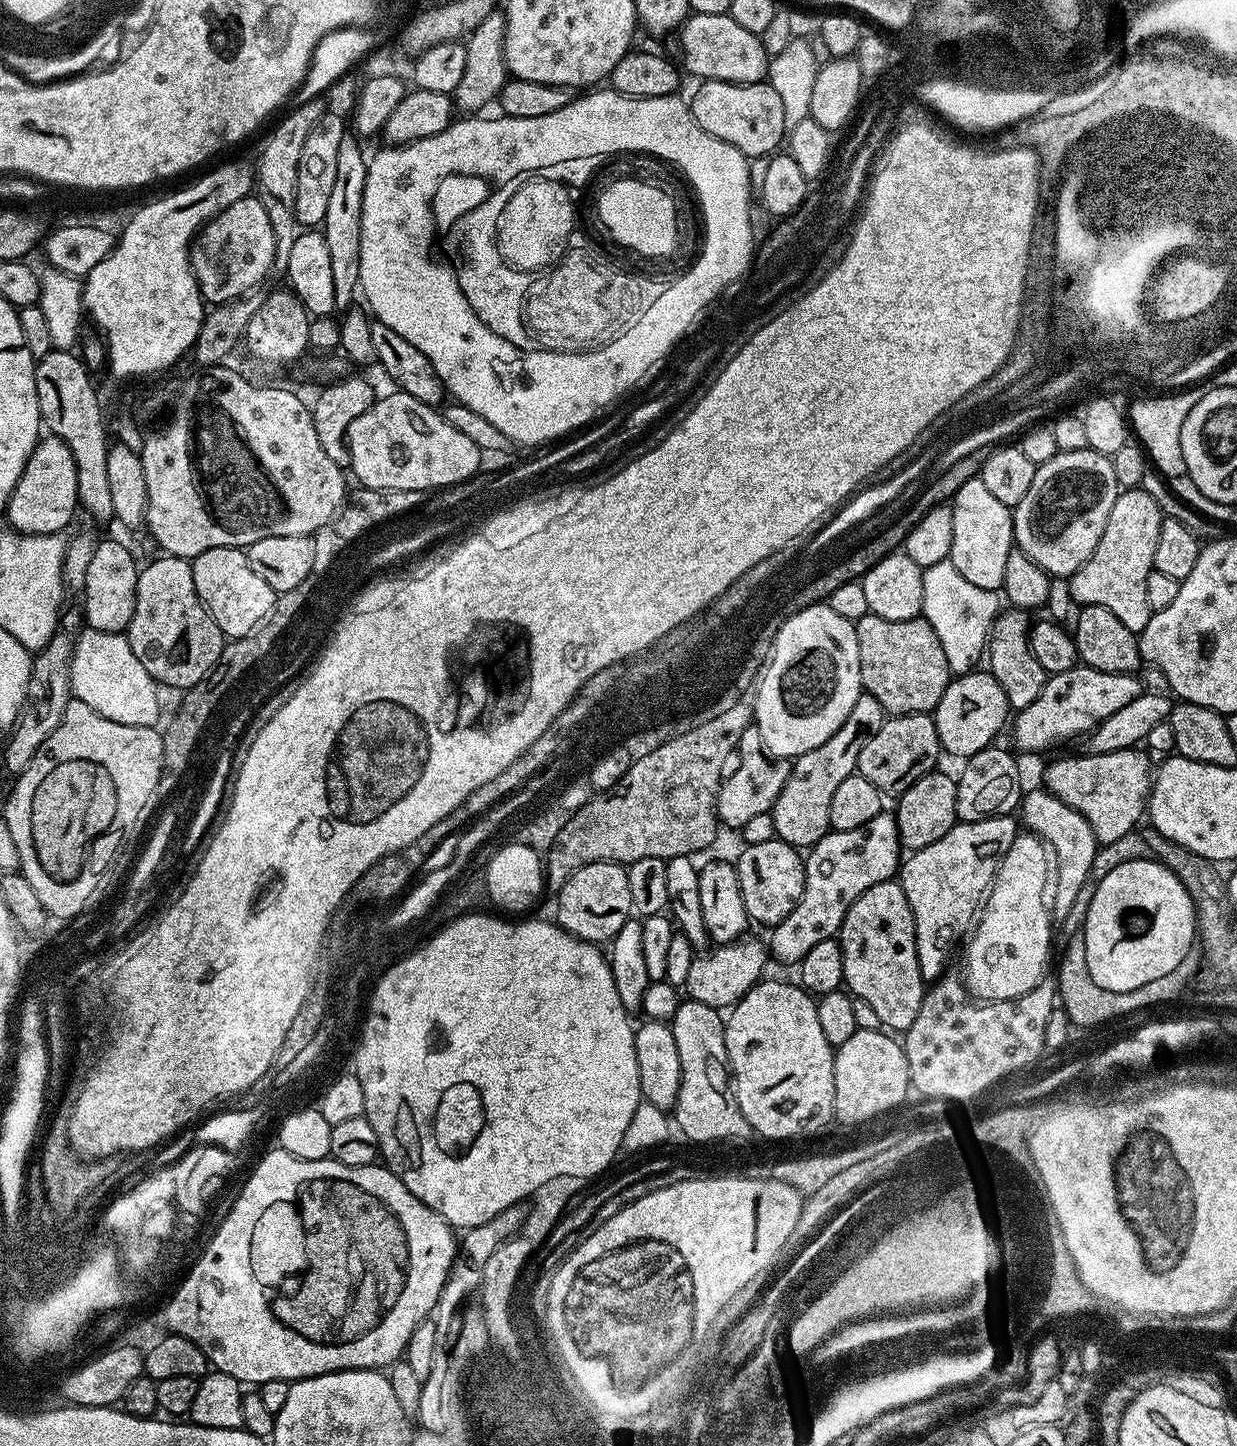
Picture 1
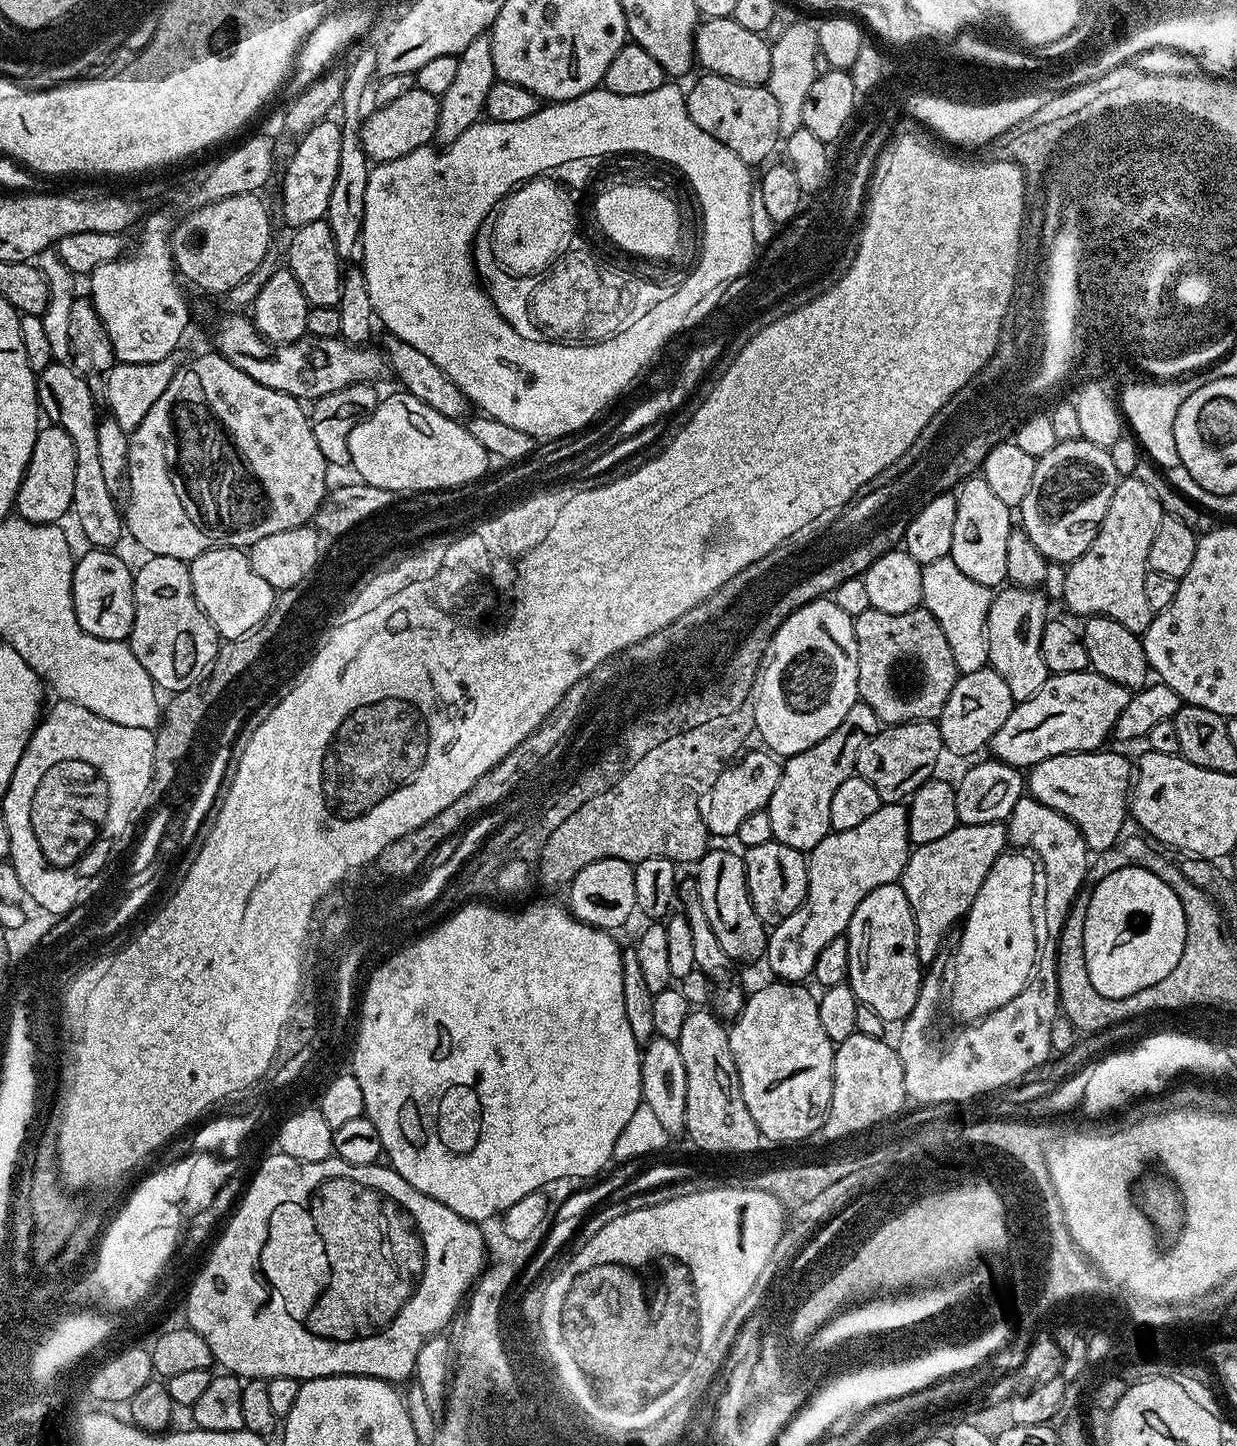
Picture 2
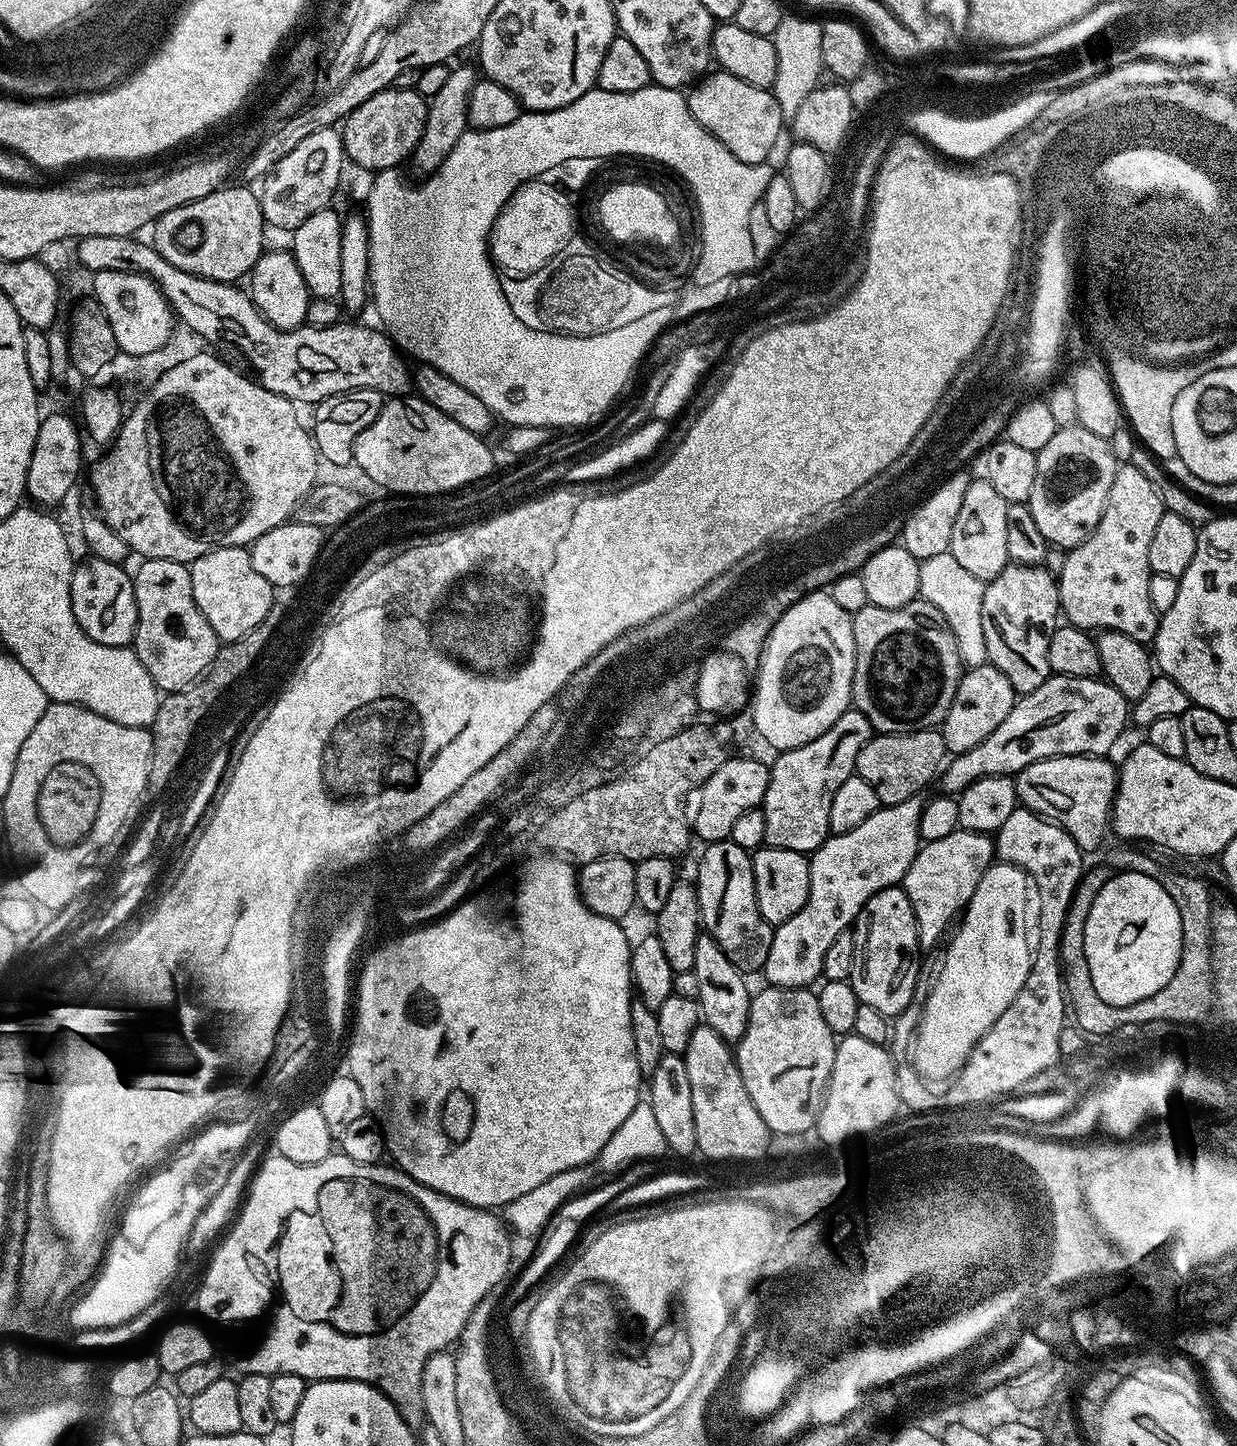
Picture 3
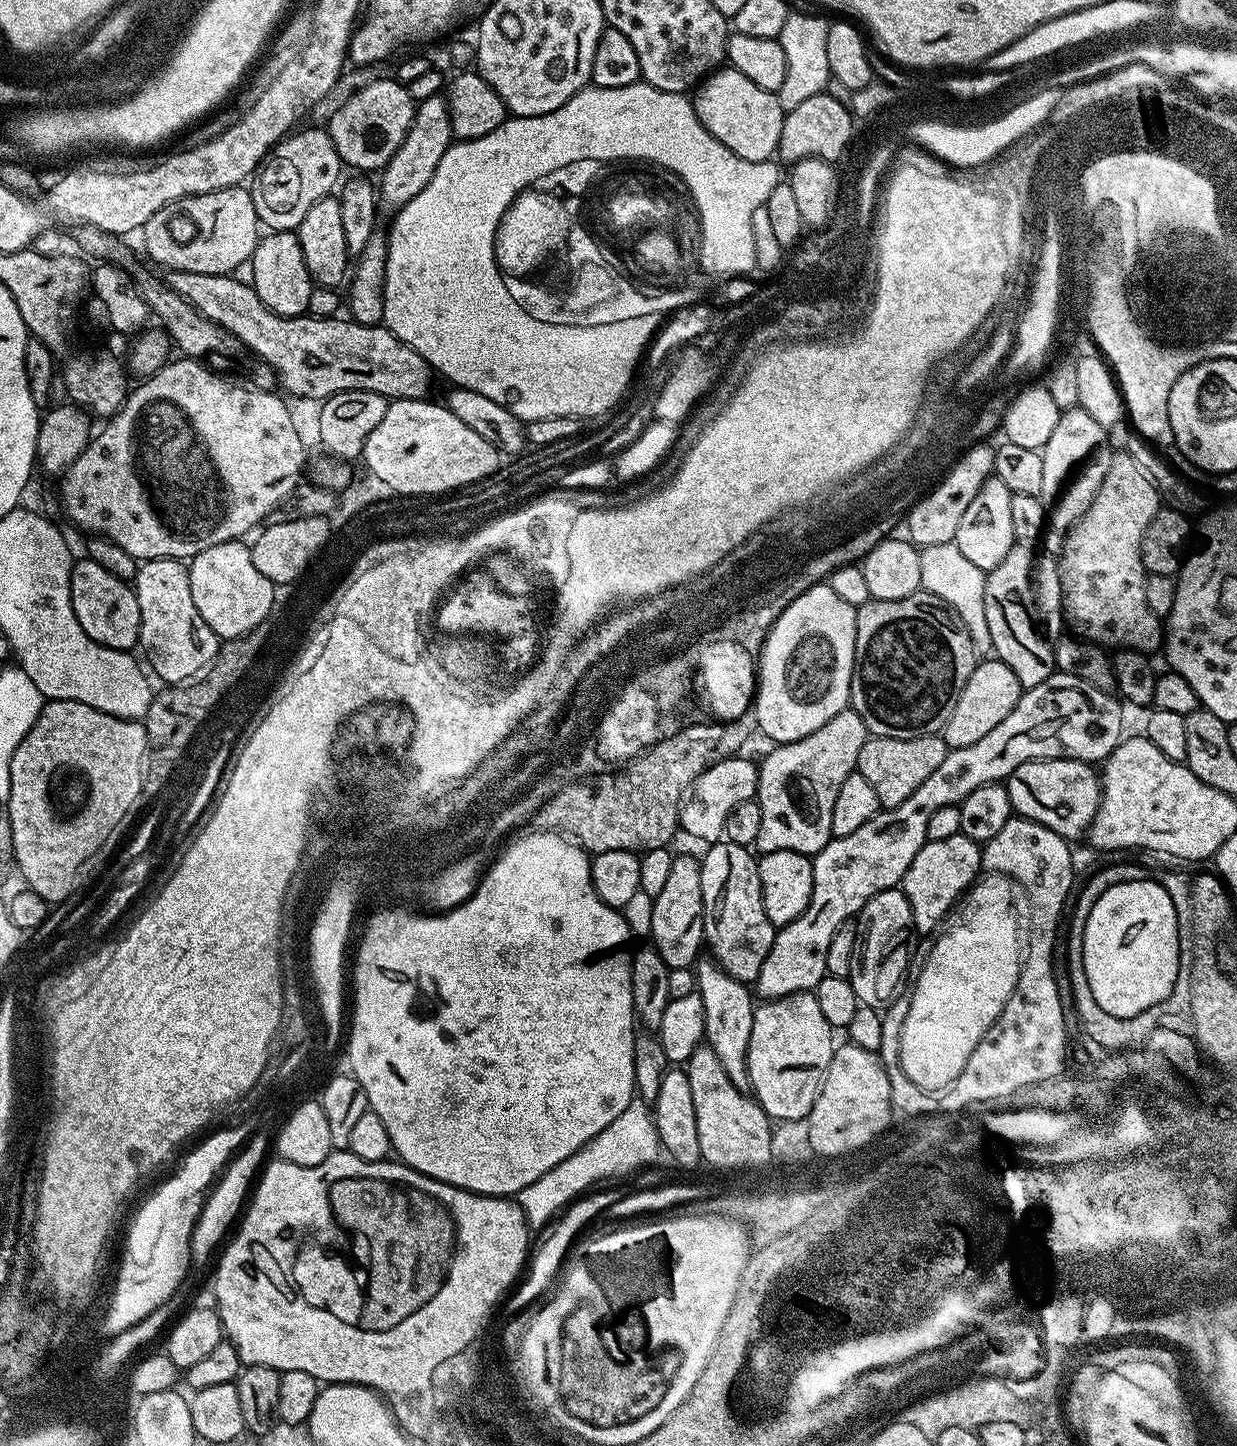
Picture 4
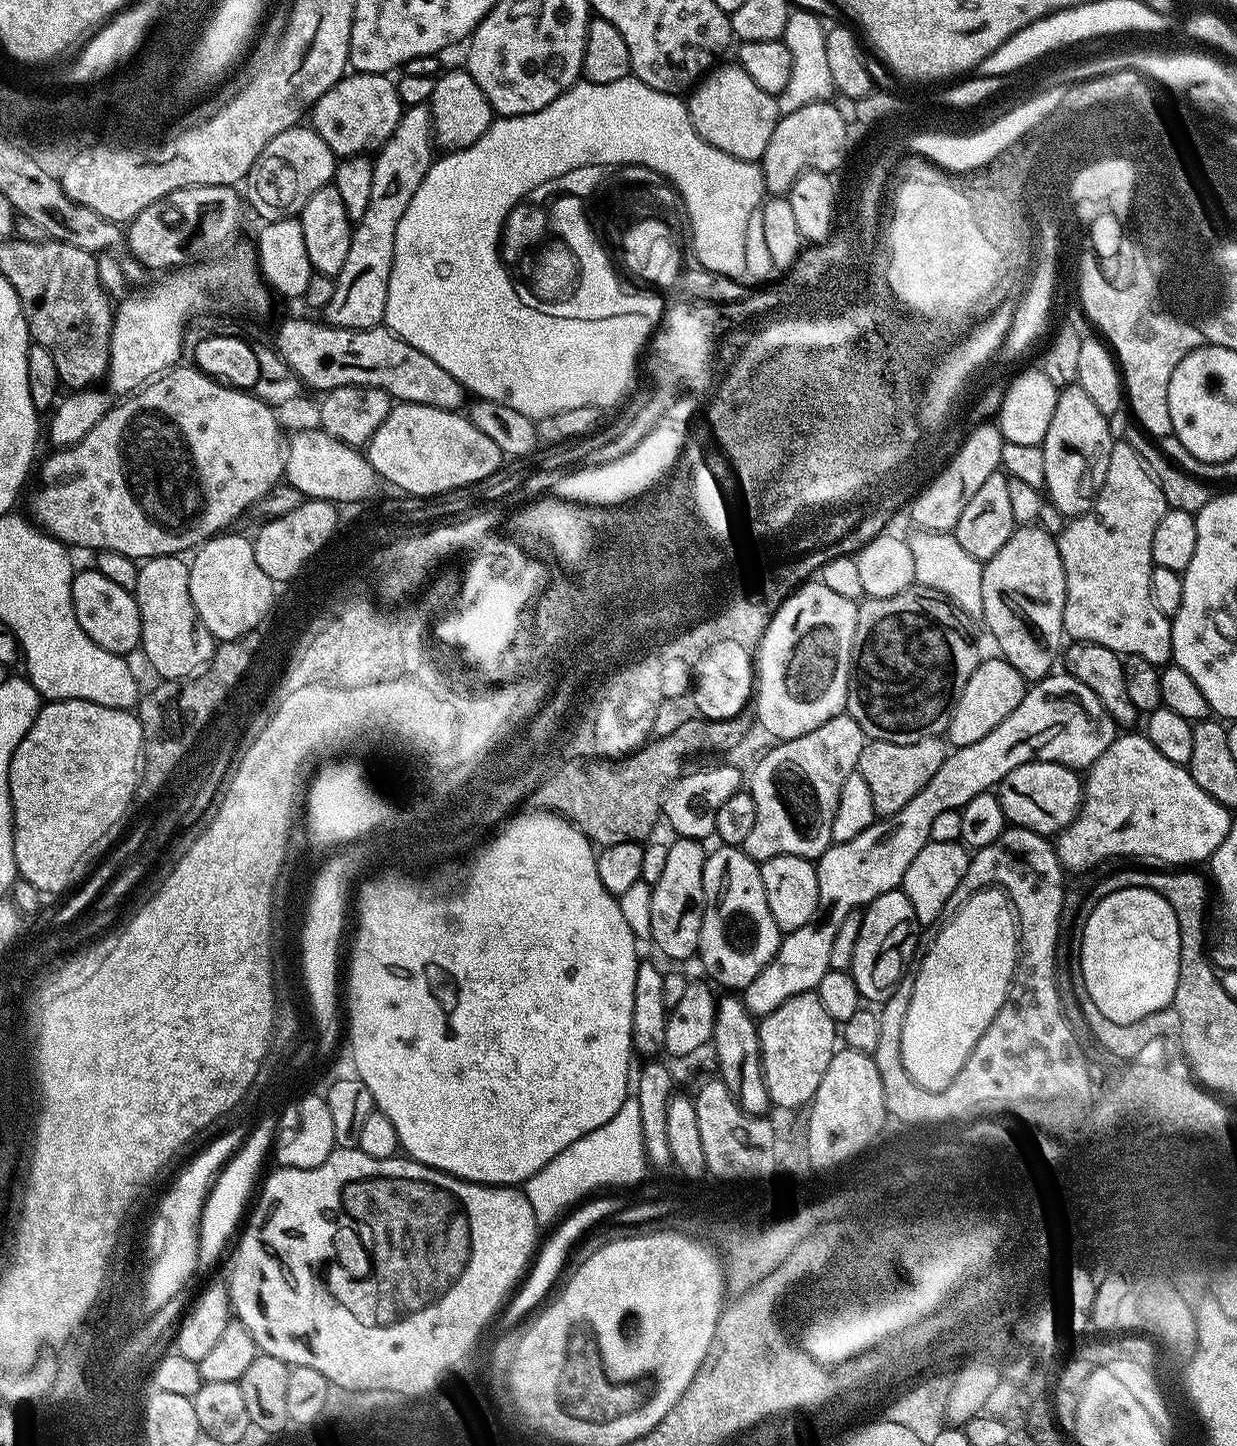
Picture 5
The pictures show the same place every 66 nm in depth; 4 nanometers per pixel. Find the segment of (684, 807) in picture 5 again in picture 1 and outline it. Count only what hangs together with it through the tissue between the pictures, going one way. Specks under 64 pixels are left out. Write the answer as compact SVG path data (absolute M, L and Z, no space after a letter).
M748 738L741 740L738 749L739 756L741 755L740 765L733 772L731 769L727 773L719 792L716 793L716 815L723 827L725 824L728 828L740 830L746 822L750 822L750 818L771 812L778 794L782 794L782 786L792 769L787 759L773 759L759 743L751 744L750 740Z

